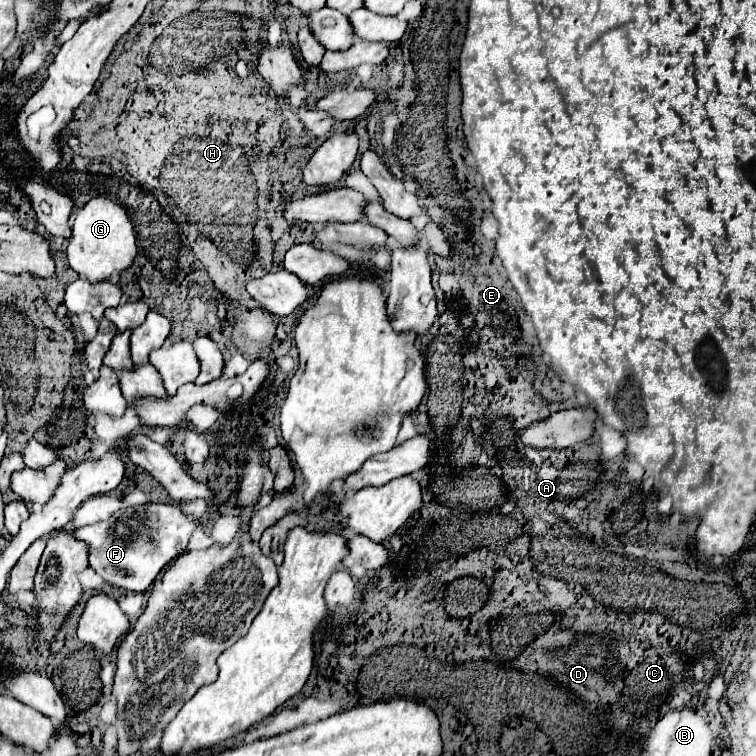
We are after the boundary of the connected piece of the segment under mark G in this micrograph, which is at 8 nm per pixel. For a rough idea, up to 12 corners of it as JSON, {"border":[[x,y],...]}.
{"border":[[94,196],[74,216],[66,258],[90,282],[136,258],[124,208]]}

